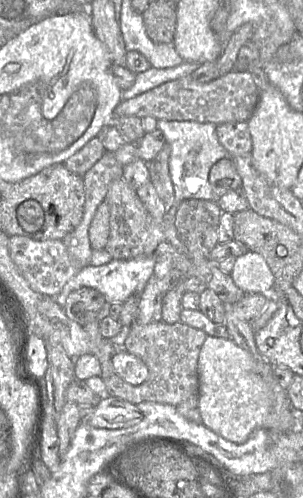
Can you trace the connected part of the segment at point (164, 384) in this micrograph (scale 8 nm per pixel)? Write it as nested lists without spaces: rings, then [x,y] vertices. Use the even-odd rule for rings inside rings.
[[[136,321],[129,327],[122,348],[140,358],[147,366],[149,376],[141,385],[125,382],[114,370],[112,355],[96,356],[101,366],[100,378],[104,381],[110,396],[132,404],[158,402],[169,404],[188,421],[203,424],[199,411],[198,357],[207,338],[202,330],[182,322],[167,324],[163,321],[139,324]]]

